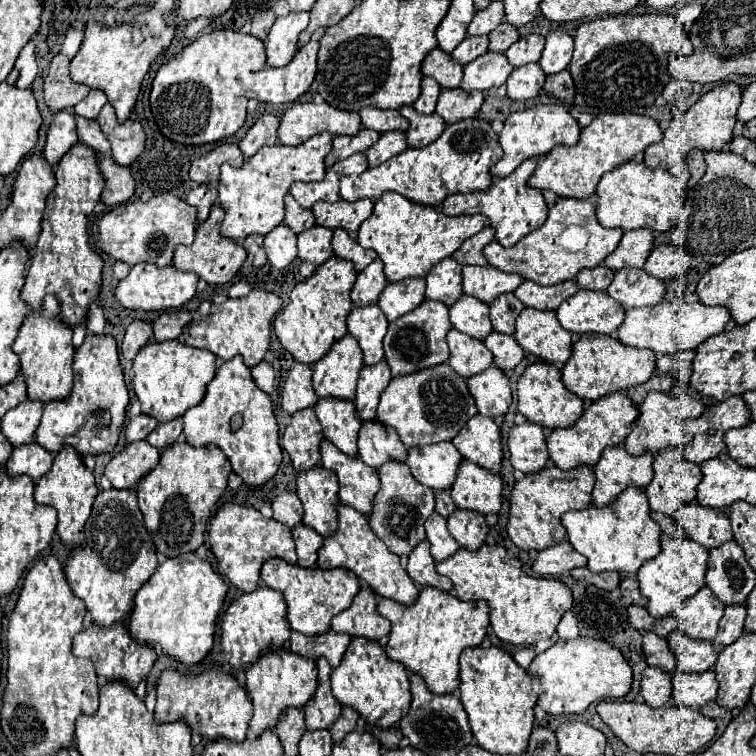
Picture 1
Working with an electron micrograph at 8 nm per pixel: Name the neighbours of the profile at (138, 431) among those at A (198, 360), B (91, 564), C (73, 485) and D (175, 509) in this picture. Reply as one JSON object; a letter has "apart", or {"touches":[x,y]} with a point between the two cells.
{"A":{"touches":[151,415]},"B":"apart","C":"apart","D":"apart"}

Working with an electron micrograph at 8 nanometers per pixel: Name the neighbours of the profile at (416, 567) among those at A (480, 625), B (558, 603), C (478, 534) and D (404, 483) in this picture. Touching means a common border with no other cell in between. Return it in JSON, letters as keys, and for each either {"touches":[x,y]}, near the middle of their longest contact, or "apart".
{"A":{"touches":[436,587]},"B":{"touches":[444,575]},"C":"apart","D":{"touches":[416,545]}}

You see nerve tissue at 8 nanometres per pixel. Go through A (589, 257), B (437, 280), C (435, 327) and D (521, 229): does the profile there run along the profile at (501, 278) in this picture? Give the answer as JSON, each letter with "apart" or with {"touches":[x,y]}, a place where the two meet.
{"A":{"touches":[506,271]},"B":{"touches":[462,279]},"C":"apart","D":"apart"}

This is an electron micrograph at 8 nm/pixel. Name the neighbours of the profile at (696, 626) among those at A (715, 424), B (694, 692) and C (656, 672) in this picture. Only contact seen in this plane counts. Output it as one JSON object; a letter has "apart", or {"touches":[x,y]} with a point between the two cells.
{"A":"apart","B":"apart","C":"apart"}

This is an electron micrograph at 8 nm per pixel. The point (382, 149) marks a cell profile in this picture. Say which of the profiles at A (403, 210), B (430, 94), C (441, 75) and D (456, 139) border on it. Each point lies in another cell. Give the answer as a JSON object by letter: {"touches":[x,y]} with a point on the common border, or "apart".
{"A":"apart","B":"apart","C":"apart","D":{"touches":[389,158]}}

